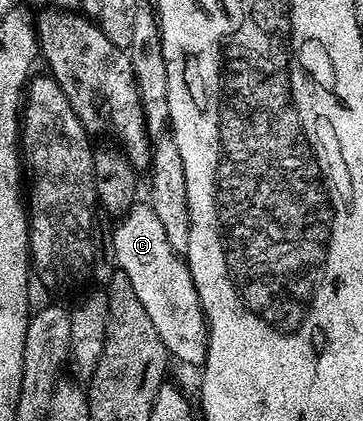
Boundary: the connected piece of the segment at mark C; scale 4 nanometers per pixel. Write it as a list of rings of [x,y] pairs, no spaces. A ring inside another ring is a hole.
[[[138,201],[129,207],[126,214],[117,220],[112,227],[114,248],[116,249],[117,270],[122,271],[128,281],[132,281],[132,290],[140,297],[140,305],[148,312],[156,333],[160,333],[160,341],[164,341],[167,356],[179,359],[182,363],[201,365],[206,361],[206,319],[202,316],[202,306],[192,281],[192,273],[186,267],[186,260],[181,254],[175,253],[168,245],[168,233],[164,233],[164,225],[156,217],[149,202]]]

